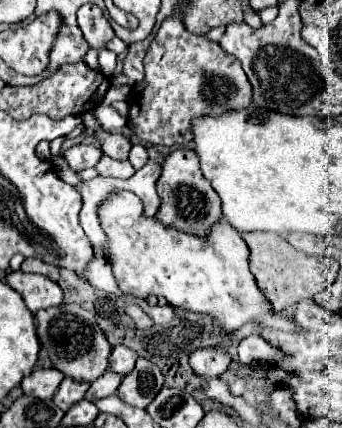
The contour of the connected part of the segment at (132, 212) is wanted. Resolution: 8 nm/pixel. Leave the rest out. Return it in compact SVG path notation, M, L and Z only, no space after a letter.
M116 190L104 200L98 208L98 216L108 236L108 262L120 290L126 294L138 298L156 294L178 308L206 312L214 316L224 330L236 330L252 318L262 322L258 328L296 328L294 320L282 320L270 314L270 306L250 272L250 250L228 222L216 224L208 238L184 234L170 226L162 226L154 218L144 218L140 198L124 190Z

